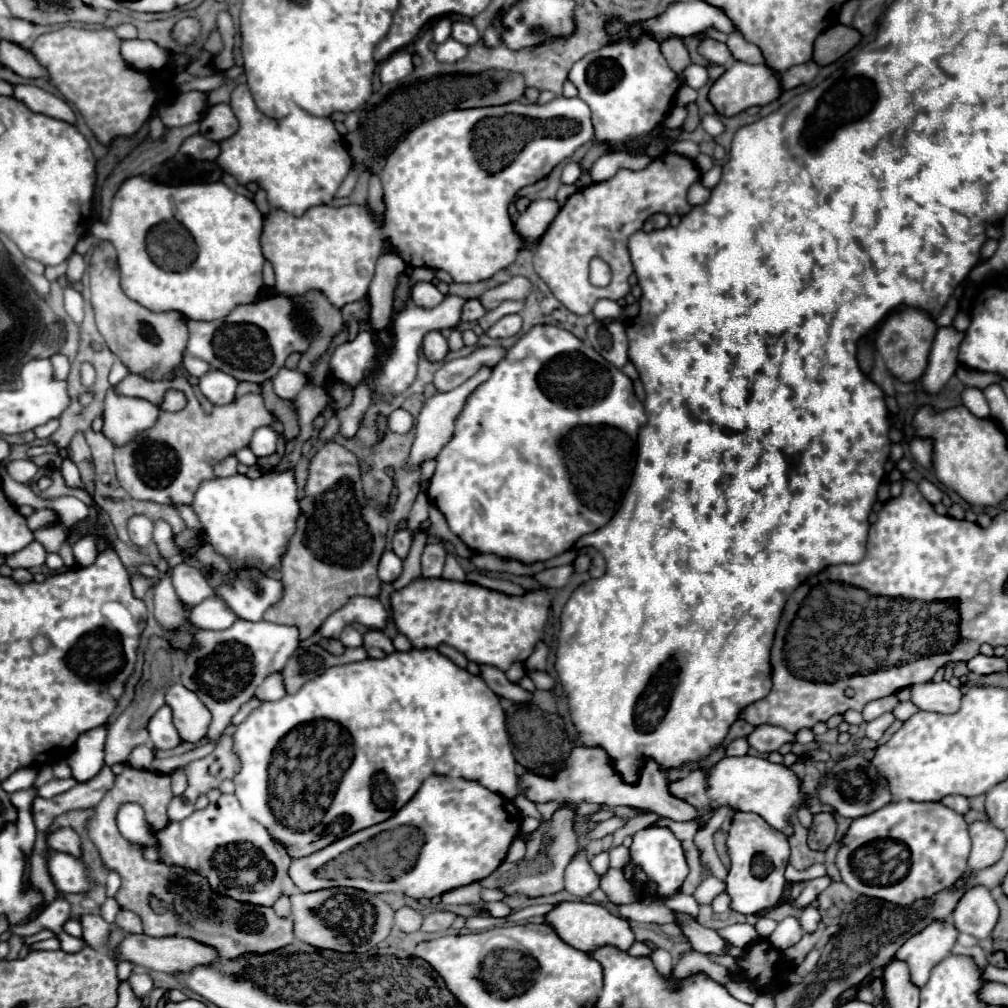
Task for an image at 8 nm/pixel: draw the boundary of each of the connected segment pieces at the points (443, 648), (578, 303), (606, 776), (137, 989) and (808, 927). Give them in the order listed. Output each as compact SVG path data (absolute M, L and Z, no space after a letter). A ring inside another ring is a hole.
M440 645L440 647L438 647L438 651L440 651L440 653L444 653L450 661L454 661L454 663L456 663L456 665L460 665L460 667L466 667L466 663L468 663L468 659L466 659L458 649L452 649L450 645Z
M664 153L660 159L654 159L652 165L648 165L648 169L642 169L642 171L622 169L620 173L616 173L616 177L602 181L602 183L592 183L590 187L582 189L580 193L574 193L572 197L568 197L568 201L564 203L564 207L560 209L556 219L550 223L550 227L546 229L546 233L542 235L538 245L534 247L536 273L550 287L552 295L568 311L572 311L576 315L588 315L598 299L610 299L610 301L622 299L630 291L628 277L632 273L632 263L630 263L630 255L626 249L628 237L632 233L640 231L644 221L654 213L666 213L666 215L690 213L692 205L686 201L686 193L688 193L688 187L692 185L692 181L696 181L696 177L700 177L700 171L692 159L676 155L676 153ZM592 257L600 257L610 265L612 281L608 287L600 289L588 281L588 263Z
M574 747L572 755L566 761L566 767L554 779L526 773L524 779L518 783L518 787L520 787L520 793L524 793L530 801L536 801L536 803L570 801L570 803L578 805L578 803L590 801L590 803L602 803L608 807L628 805L628 807L652 811L652 813L656 813L660 817L668 817L672 821L694 821L700 815L700 811L696 811L686 801L680 801L674 795L670 795L664 785L664 777L666 777L664 769L654 759L648 757L638 771L638 781L626 783L622 779L622 775L614 769L614 761L604 749L600 749L600 747Z
M136 971L136 973L132 973L132 975L130 975L128 983L130 983L132 991L136 993L136 997L144 997L144 995L148 995L148 993L152 991L152 979L150 979L150 975L148 975L148 973Z
M808 905L802 909L802 915L800 915L800 925L806 933L814 933L820 925L820 915L818 915L818 909L814 905Z

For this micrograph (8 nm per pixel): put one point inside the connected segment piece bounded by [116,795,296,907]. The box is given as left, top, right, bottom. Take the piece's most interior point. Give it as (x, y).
(236, 854)

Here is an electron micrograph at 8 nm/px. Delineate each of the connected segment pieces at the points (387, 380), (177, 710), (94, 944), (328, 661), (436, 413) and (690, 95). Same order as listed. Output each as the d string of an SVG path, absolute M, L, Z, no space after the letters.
M448 295L436 309L420 309L416 305L408 305L402 313L398 313L392 321L392 335L394 343L392 347L384 353L384 349L374 343L372 331L362 331L356 335L354 341L348 341L340 347L334 349L332 355L332 365L330 371L334 373L336 381L348 383L356 387L360 381L370 381L374 383L374 393L372 399L390 397L394 393L402 393L404 389L410 387L410 383L416 377L416 361L418 361L418 349L422 347L422 339L430 331L442 331L442 329L454 329L462 321L462 307L466 299Z
M180 683L166 693L166 705L172 709L174 727L184 743L198 743L210 725L210 713L200 705L196 693L188 693Z
M82 915L80 923L82 923L82 937L88 947L100 949L106 945L108 933L110 933L110 923L106 923L98 915Z
M310 645L308 649L298 649L286 663L286 669L282 671L286 691L296 693L304 683L310 679L322 675L326 669L336 667L336 665L346 665L346 663L356 663L366 657L366 651L362 647L356 649L346 649L344 655L334 657L320 645Z
M484 367L480 369L474 377L470 377L464 385L448 391L448 393L434 393L434 397L430 397L426 401L426 405L422 407L418 419L416 419L416 439L414 439L414 445L412 445L412 451L410 451L410 463L412 465L420 465L424 463L426 459L434 459L442 449L444 445L454 437L454 429L456 429L456 419L468 399L468 395L480 385L484 383L492 373L492 367Z
M682 85L682 87L678 89L678 95L676 95L676 105L678 105L678 107L686 107L686 105L692 103L694 99L696 99L696 91L694 91L692 87Z

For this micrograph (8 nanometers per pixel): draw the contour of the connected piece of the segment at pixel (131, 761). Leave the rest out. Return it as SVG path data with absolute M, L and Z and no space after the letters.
M138 745L132 749L130 757L128 757L128 765L134 767L134 769L150 769L150 763L154 761L154 753L152 753L152 747L148 745Z

